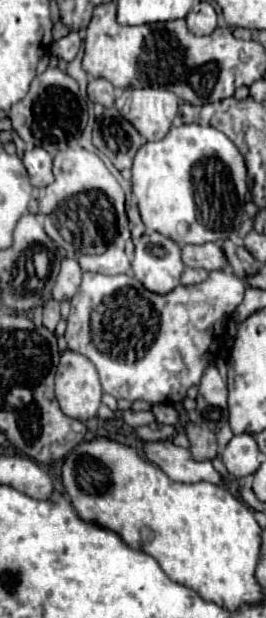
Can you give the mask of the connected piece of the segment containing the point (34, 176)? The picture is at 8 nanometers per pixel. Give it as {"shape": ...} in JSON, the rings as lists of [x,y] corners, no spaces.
{"shape":[[[42,148],[26,150],[22,162],[30,174],[32,186],[44,188],[54,180],[52,178],[52,156],[46,150],[42,150]]]}

